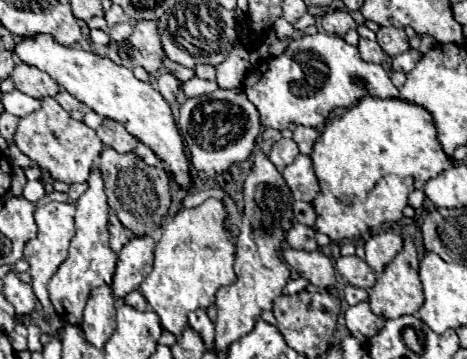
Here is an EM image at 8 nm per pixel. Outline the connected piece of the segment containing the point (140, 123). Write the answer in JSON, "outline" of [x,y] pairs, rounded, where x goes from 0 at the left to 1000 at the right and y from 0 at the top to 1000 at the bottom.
{"outline":[[[81,95],[73,106],[43,111],[34,128],[34,150],[47,173],[103,201],[133,245],[141,245],[163,279],[180,284],[206,318],[266,345],[266,357],[291,390],[313,401],[360,462],[385,524],[407,529],[415,518],[394,396],[360,284],[317,228],[296,223],[283,206],[283,195],[253,184],[240,167],[218,162],[210,150],[180,145],[171,134],[141,134],[103,95]]]}

